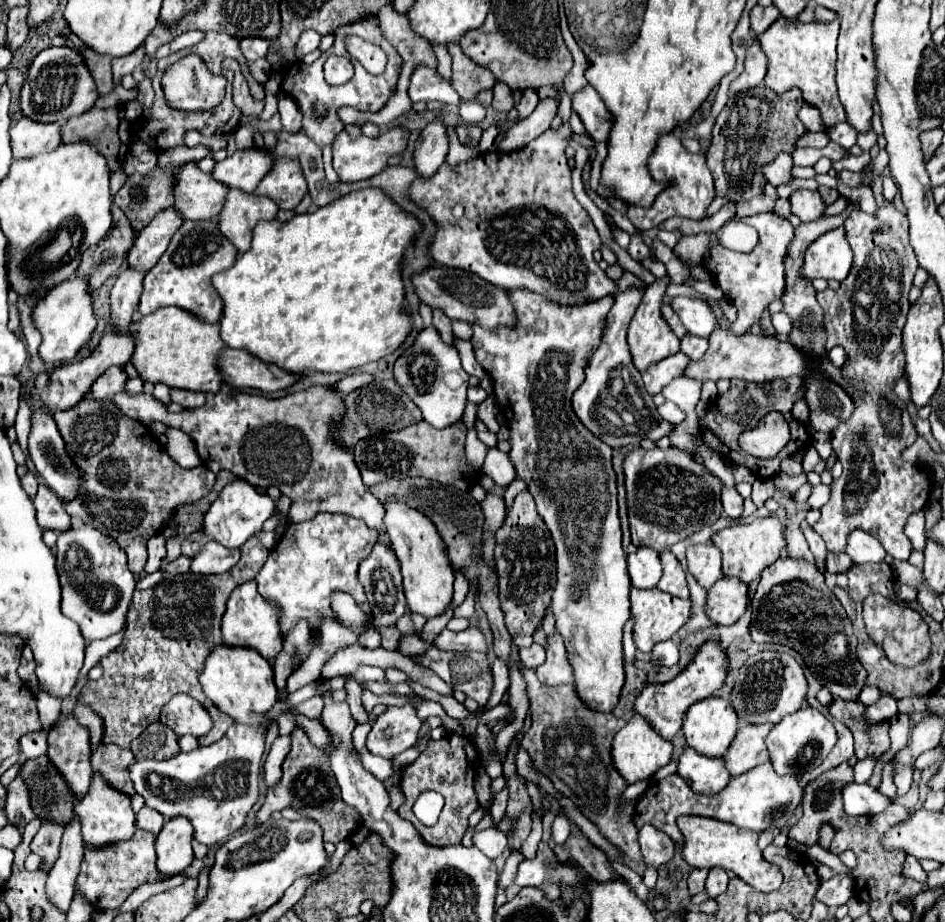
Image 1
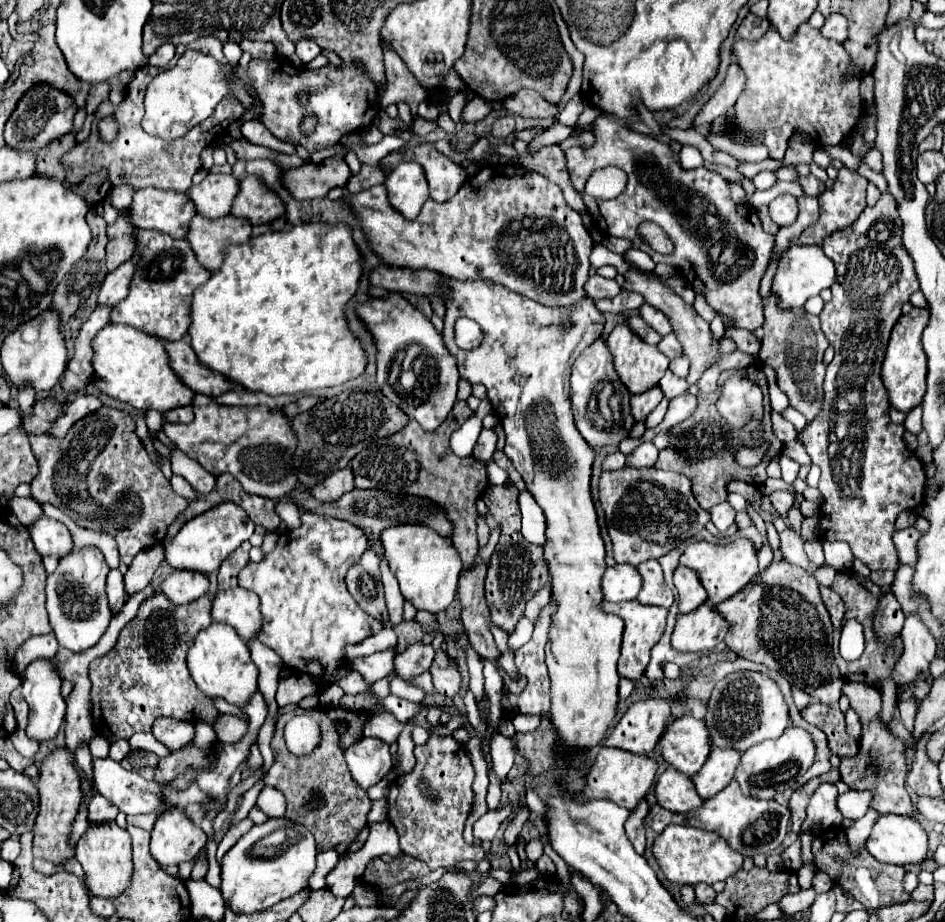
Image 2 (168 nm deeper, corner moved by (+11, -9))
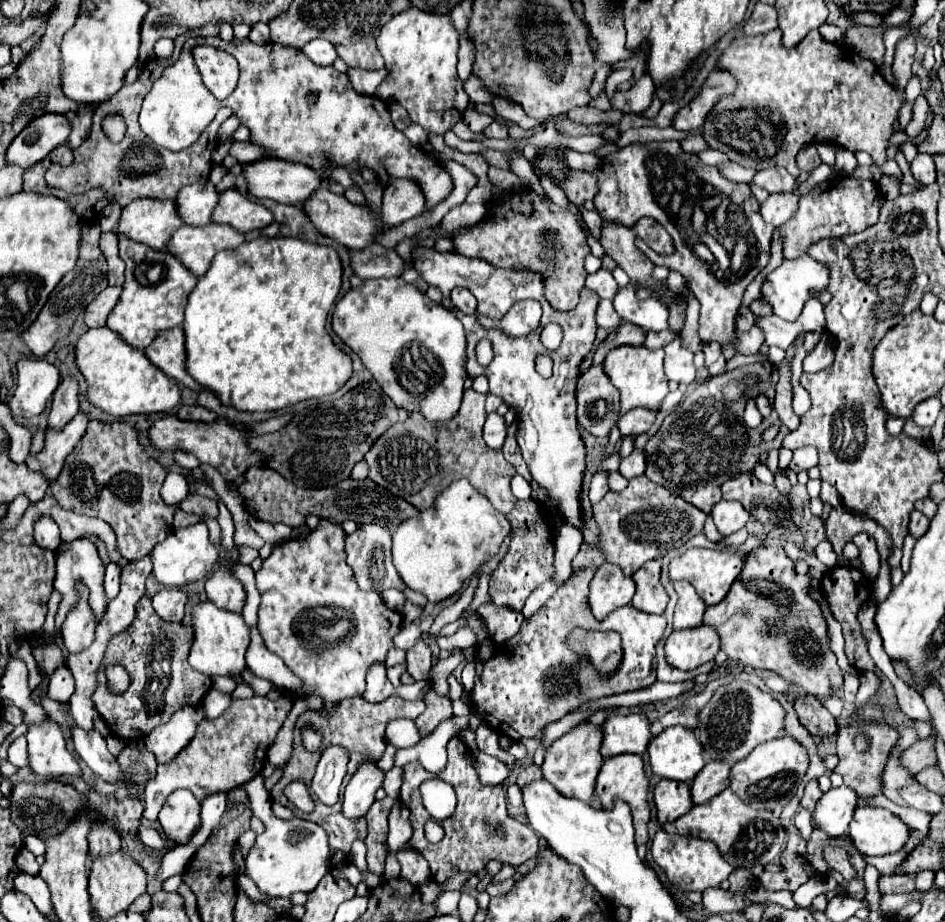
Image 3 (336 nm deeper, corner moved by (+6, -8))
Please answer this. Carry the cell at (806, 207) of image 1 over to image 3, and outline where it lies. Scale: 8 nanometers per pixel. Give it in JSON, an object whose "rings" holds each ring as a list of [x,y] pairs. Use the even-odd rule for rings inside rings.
{"rings":[[[772,193],[762,203],[762,219],[772,227],[780,227],[798,211],[798,197],[794,193]]]}

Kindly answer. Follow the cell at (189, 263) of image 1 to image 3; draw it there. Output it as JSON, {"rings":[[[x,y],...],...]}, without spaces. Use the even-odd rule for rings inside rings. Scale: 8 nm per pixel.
{"rings":[[[120,237],[120,257],[126,263],[126,281],[122,285],[120,301],[110,311],[106,325],[128,345],[142,351],[160,331],[180,327],[184,323],[186,299],[198,279],[168,251],[152,251],[150,247],[126,237]]]}

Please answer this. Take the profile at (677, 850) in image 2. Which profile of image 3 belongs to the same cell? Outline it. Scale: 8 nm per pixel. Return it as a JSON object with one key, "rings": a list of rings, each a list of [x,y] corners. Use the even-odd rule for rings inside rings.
{"rings":[[[660,829],[652,839],[650,851],[652,851],[652,857],[658,863],[658,867],[664,869],[668,881],[684,893],[704,891],[708,887],[718,887],[732,873],[732,867],[722,859],[716,845],[710,841],[696,839],[696,837],[670,835],[664,829]]]}

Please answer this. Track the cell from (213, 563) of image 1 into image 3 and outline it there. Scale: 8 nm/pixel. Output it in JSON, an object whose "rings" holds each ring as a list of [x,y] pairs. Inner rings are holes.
{"rings":[[[160,589],[152,597],[152,607],[164,621],[182,621],[184,617],[184,605],[186,605],[186,593],[180,589]]]}

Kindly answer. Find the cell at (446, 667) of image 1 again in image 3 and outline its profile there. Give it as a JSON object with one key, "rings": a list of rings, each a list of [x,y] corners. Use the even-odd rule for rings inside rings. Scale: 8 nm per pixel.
{"rings":[[[310,696],[304,701],[297,699],[294,701],[282,728],[277,734],[274,743],[268,750],[267,760],[277,766],[282,767],[291,757],[293,748],[293,729],[296,718],[308,709],[319,710],[322,708],[322,699],[316,696]]]}

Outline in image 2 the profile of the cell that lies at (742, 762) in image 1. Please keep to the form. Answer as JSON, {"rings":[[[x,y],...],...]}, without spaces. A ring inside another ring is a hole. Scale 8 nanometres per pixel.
{"rings":[[[713,748],[703,768],[693,776],[699,796],[707,800],[721,792],[733,780],[739,760],[741,752],[731,752],[731,748]]]}

